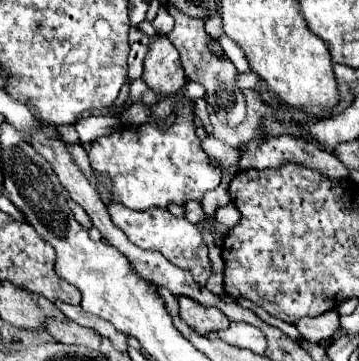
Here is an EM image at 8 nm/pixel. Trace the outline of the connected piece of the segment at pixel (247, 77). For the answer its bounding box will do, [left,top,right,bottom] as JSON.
[237,71,263,89]

